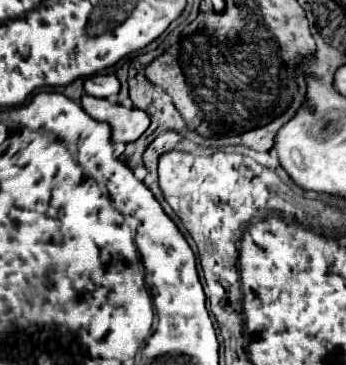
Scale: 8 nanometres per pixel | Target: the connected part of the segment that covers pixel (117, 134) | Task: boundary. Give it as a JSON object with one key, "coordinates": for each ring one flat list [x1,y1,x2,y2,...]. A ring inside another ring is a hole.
{"coordinates":[[83,96,81,98,83,110,99,122,107,122,111,126,111,140,121,144,137,142,143,132,149,128,149,116,143,110,137,108,123,108,119,104,113,104,103,98]]}

